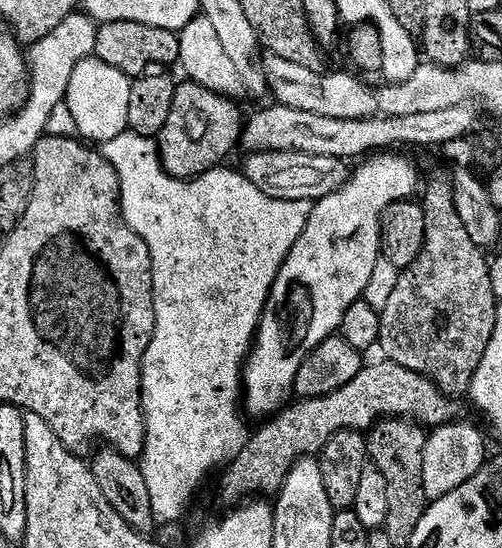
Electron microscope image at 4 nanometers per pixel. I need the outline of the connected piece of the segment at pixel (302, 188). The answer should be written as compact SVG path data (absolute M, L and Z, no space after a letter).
M253 152L245 155L246 163L240 166L241 173L264 192L276 200L308 200L319 202L324 196L336 192L348 177L347 163L341 158L332 156L312 156L308 152Z

